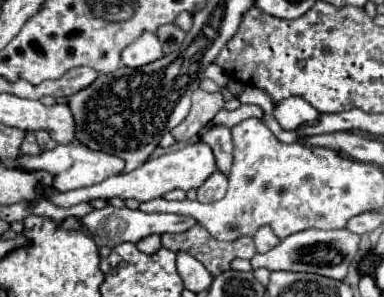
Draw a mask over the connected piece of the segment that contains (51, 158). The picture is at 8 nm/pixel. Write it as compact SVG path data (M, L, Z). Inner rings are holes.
M74 140L70 144L58 144L56 148L46 150L40 156L20 156L16 160L16 166L24 168L24 170L48 170L54 176L54 186L60 192L66 192L66 190L98 184L98 182L106 180L108 176L120 174L124 170L124 160L116 158L112 154L104 154L100 150L88 150L88 146Z

